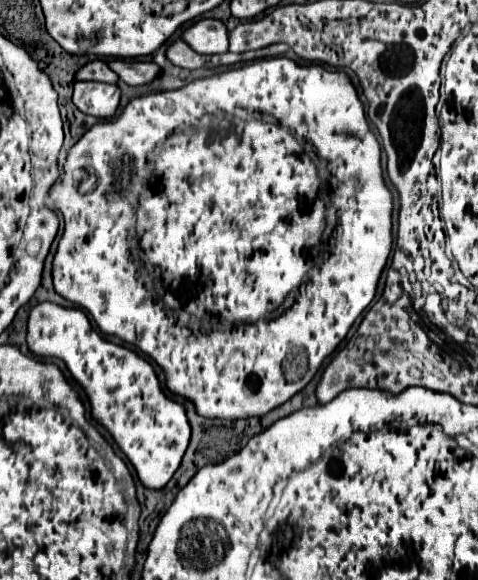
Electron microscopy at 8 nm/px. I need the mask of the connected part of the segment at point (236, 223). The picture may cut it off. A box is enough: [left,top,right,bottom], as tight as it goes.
[50,57,392,419]

